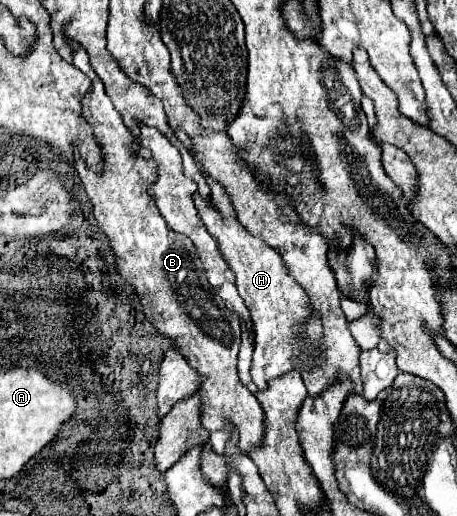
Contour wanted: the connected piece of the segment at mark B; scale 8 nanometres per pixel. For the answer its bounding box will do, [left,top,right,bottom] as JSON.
[71,44,263,454]

